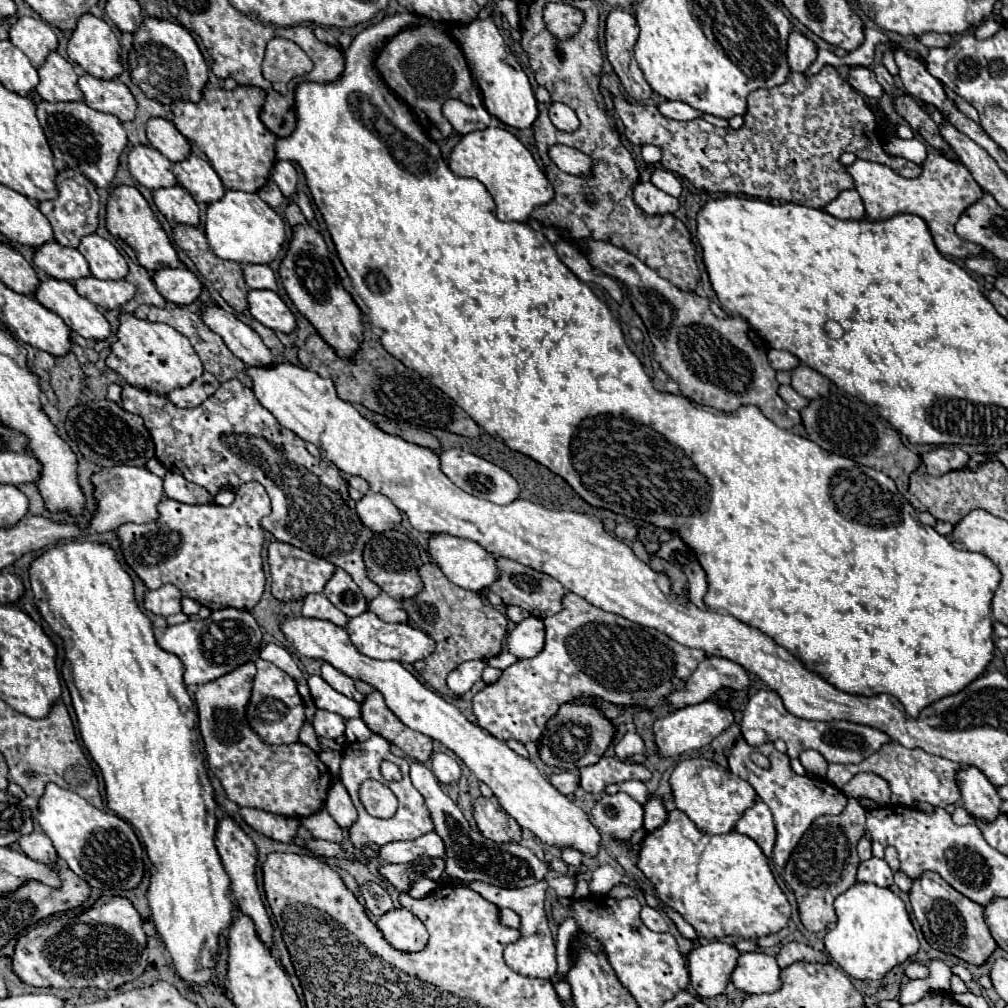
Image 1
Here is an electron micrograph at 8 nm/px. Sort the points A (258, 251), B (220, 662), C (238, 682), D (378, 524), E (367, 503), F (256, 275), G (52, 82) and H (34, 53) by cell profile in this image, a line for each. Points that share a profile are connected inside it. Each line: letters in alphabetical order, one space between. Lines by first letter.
A
B
C
D E
F
G
H

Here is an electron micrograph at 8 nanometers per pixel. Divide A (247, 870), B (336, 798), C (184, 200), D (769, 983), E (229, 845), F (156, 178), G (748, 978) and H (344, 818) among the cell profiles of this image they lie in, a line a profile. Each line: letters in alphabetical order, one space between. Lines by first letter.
A E
B H
C
D G
F

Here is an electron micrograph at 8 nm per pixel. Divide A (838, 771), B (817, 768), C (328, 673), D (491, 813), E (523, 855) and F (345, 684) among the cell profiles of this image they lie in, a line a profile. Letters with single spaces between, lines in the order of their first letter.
A
B
C F
D
E

